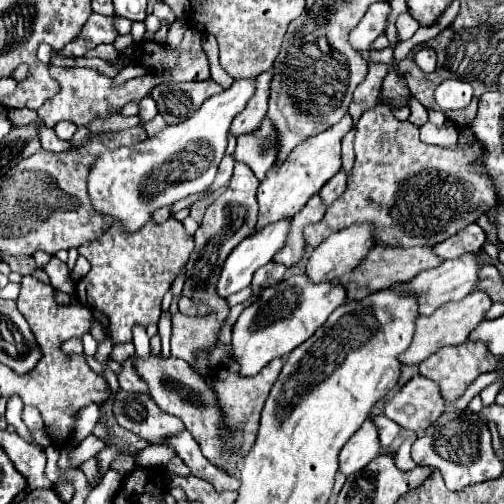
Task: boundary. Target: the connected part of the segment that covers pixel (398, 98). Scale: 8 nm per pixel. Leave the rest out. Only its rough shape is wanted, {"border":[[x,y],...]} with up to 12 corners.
{"border":[[390,71],[380,95],[394,107],[404,107],[410,97],[406,81]]}

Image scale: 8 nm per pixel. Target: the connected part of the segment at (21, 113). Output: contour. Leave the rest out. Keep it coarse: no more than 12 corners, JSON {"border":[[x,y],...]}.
{"border":[[12,109],[8,111],[8,119],[12,125],[22,121],[22,125],[38,123],[36,111],[30,109]]}

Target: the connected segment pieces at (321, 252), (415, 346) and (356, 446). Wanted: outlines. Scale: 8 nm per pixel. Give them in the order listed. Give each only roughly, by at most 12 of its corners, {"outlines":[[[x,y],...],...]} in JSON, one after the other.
{"outlines":[[[372,225],[322,241],[306,263],[312,283],[356,269],[374,247]],[[472,291],[416,319],[402,365],[460,345],[484,321],[492,299]],[[370,421],[342,447],[338,471],[348,477],[380,455]]]}

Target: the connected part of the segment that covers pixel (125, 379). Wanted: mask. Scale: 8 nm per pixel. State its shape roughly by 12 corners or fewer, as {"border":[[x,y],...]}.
{"border":[[132,361],[122,363],[118,383],[124,391],[148,393],[148,385],[132,373]]}

